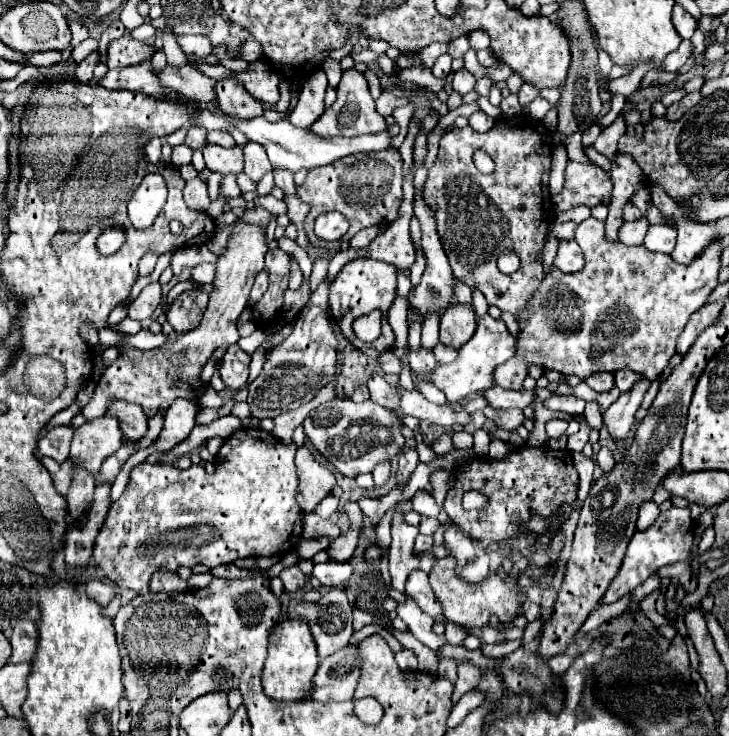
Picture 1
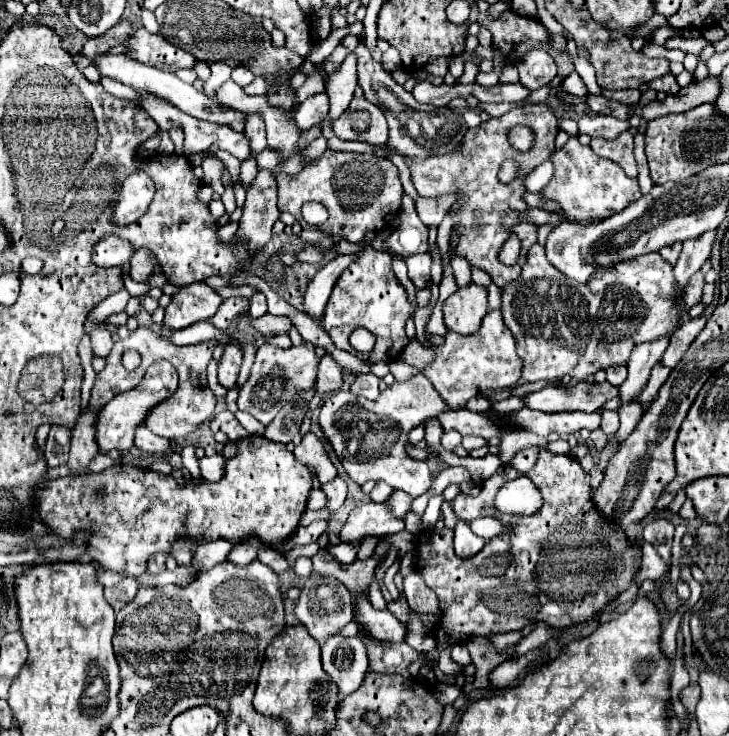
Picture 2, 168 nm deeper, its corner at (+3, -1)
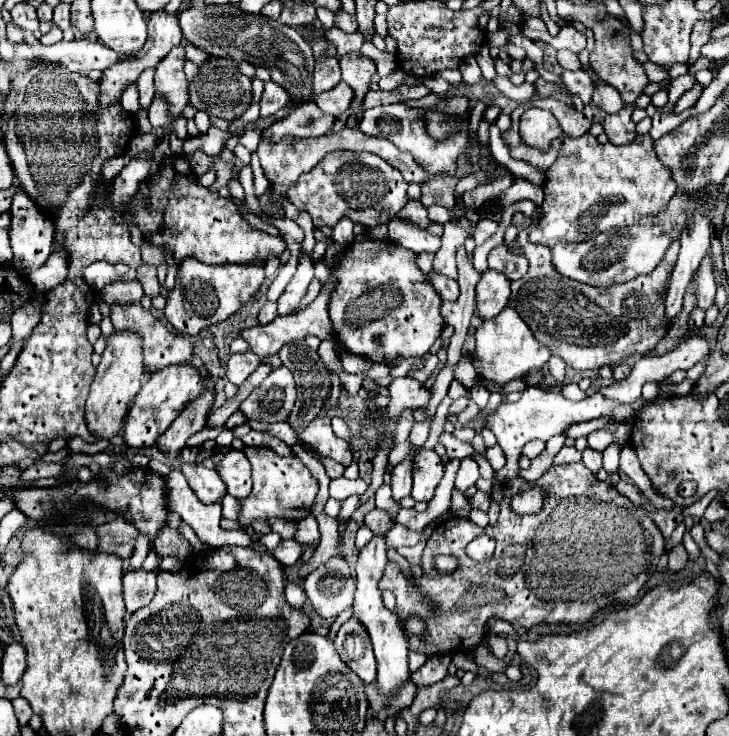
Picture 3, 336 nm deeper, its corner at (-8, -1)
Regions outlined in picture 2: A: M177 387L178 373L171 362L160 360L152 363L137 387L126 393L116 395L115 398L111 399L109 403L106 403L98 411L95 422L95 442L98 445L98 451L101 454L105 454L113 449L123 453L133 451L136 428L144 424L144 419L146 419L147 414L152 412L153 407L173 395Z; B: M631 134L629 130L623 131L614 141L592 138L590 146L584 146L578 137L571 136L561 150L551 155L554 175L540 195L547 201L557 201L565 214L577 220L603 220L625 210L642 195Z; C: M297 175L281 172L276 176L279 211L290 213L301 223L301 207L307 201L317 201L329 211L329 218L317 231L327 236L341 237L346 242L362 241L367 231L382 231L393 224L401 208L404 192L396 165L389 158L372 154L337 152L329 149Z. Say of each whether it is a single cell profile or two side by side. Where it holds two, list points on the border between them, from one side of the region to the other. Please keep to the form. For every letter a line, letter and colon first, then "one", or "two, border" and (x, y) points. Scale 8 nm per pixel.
A: one
B: two, border (590, 146), (599, 156), (614, 162), (629, 177), (636, 178)
C: one

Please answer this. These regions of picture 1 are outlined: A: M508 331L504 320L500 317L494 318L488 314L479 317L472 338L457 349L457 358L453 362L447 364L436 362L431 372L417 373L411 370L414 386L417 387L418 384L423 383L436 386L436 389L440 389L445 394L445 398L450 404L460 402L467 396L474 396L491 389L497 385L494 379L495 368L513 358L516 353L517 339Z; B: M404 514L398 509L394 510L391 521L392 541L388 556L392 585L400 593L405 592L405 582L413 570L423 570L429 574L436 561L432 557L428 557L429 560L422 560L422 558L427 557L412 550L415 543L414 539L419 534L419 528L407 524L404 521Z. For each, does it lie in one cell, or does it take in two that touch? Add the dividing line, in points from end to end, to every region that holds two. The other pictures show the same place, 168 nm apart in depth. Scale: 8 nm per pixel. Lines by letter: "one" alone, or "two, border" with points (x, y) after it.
A: one
B: one

